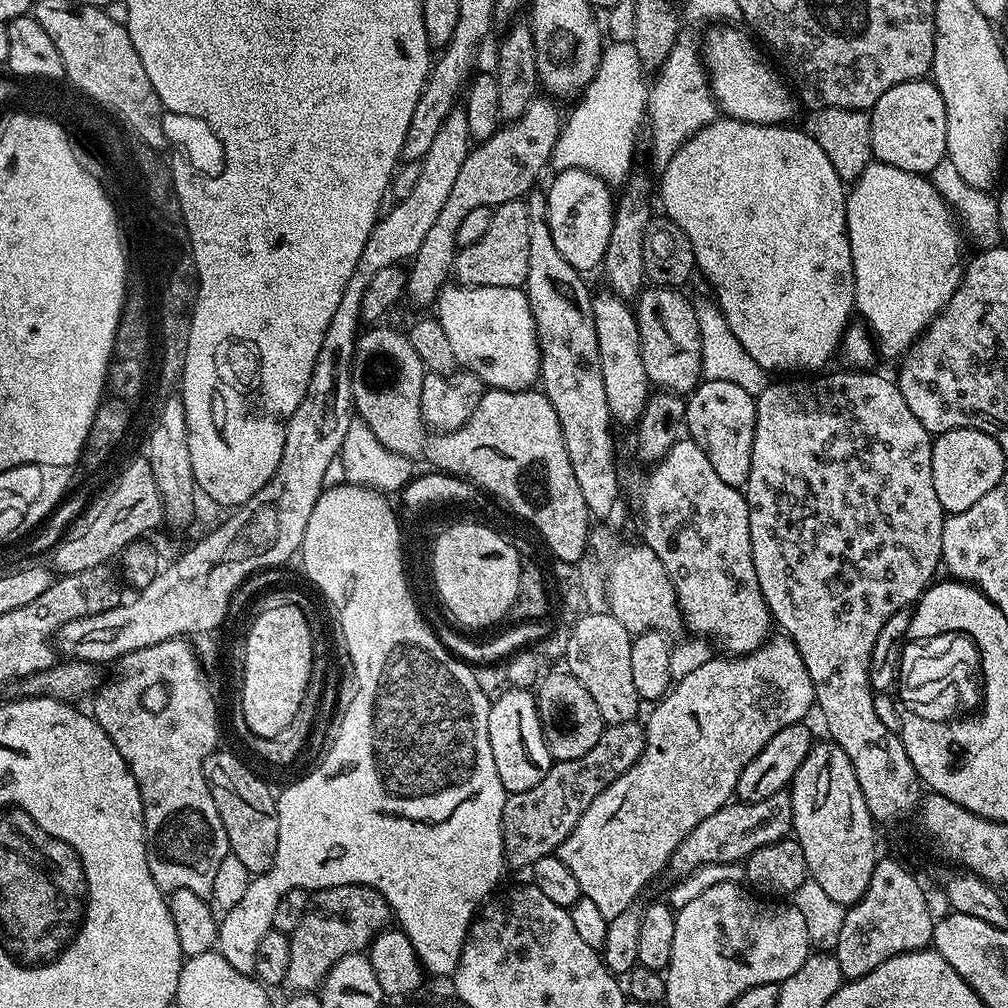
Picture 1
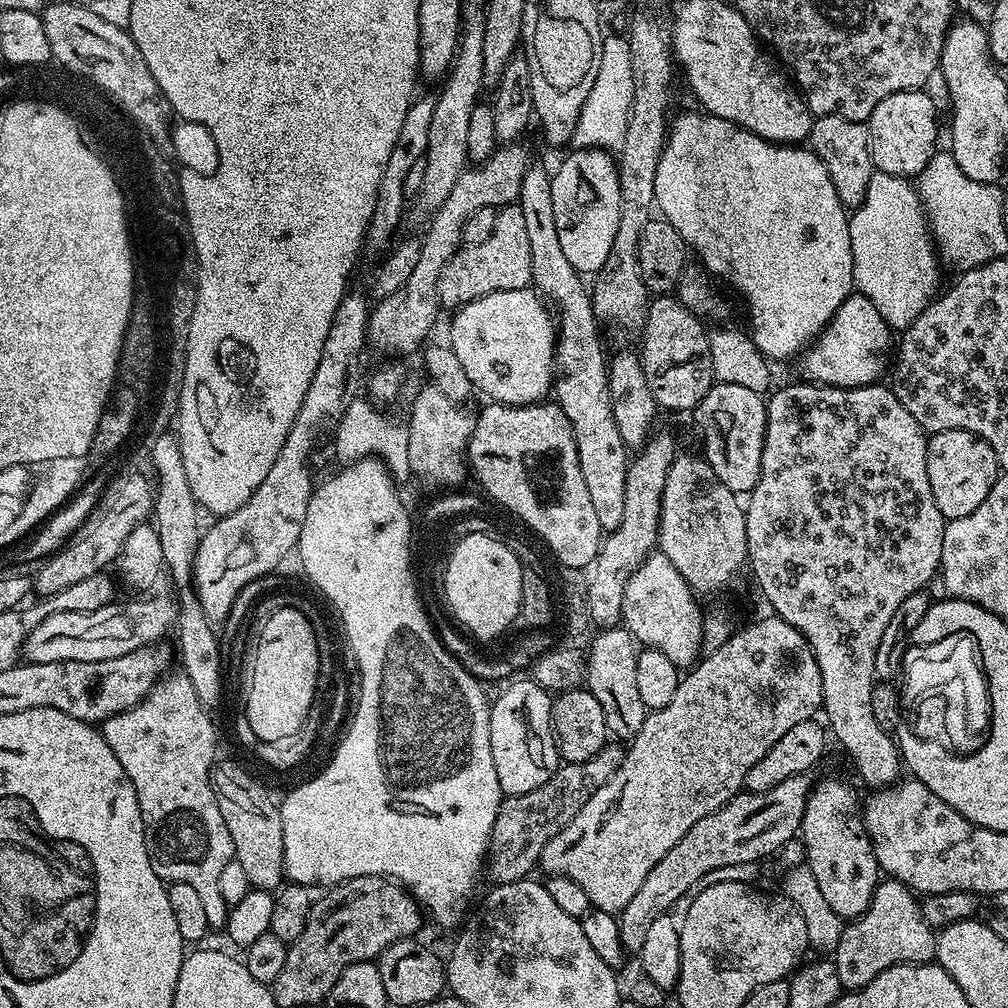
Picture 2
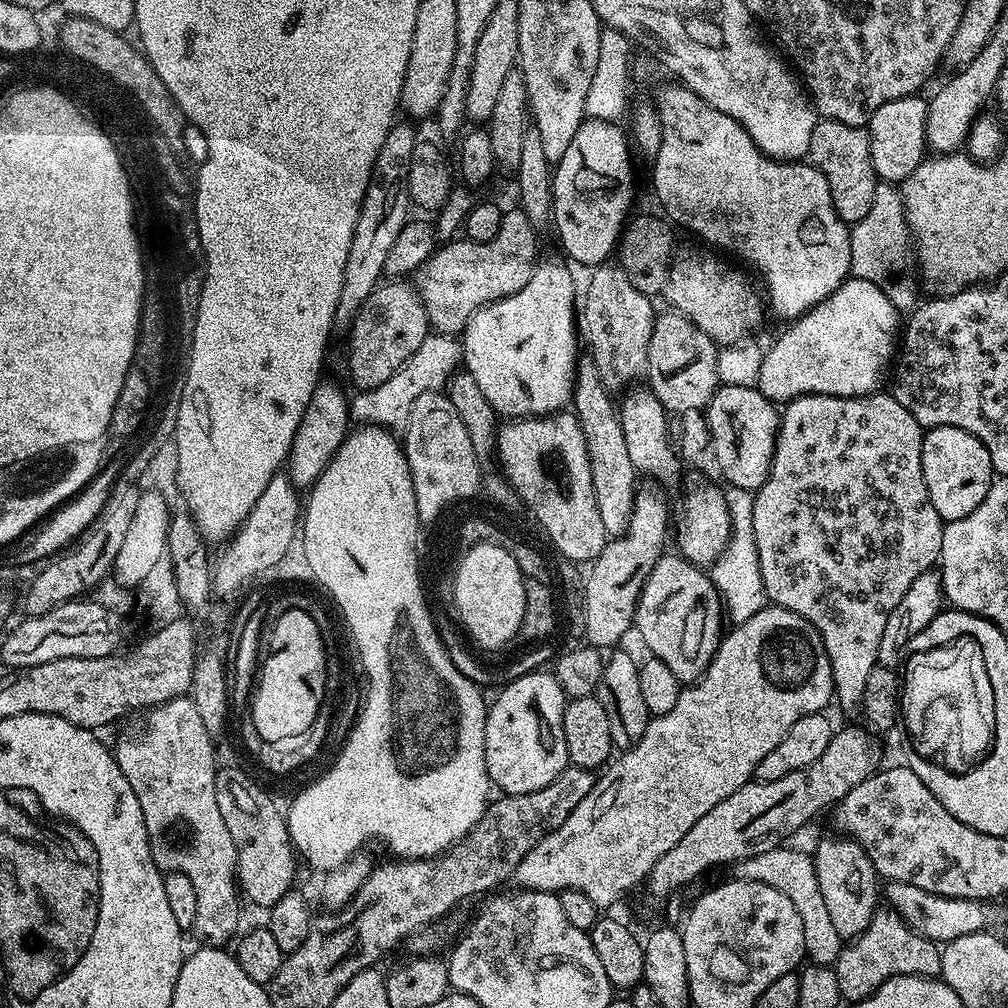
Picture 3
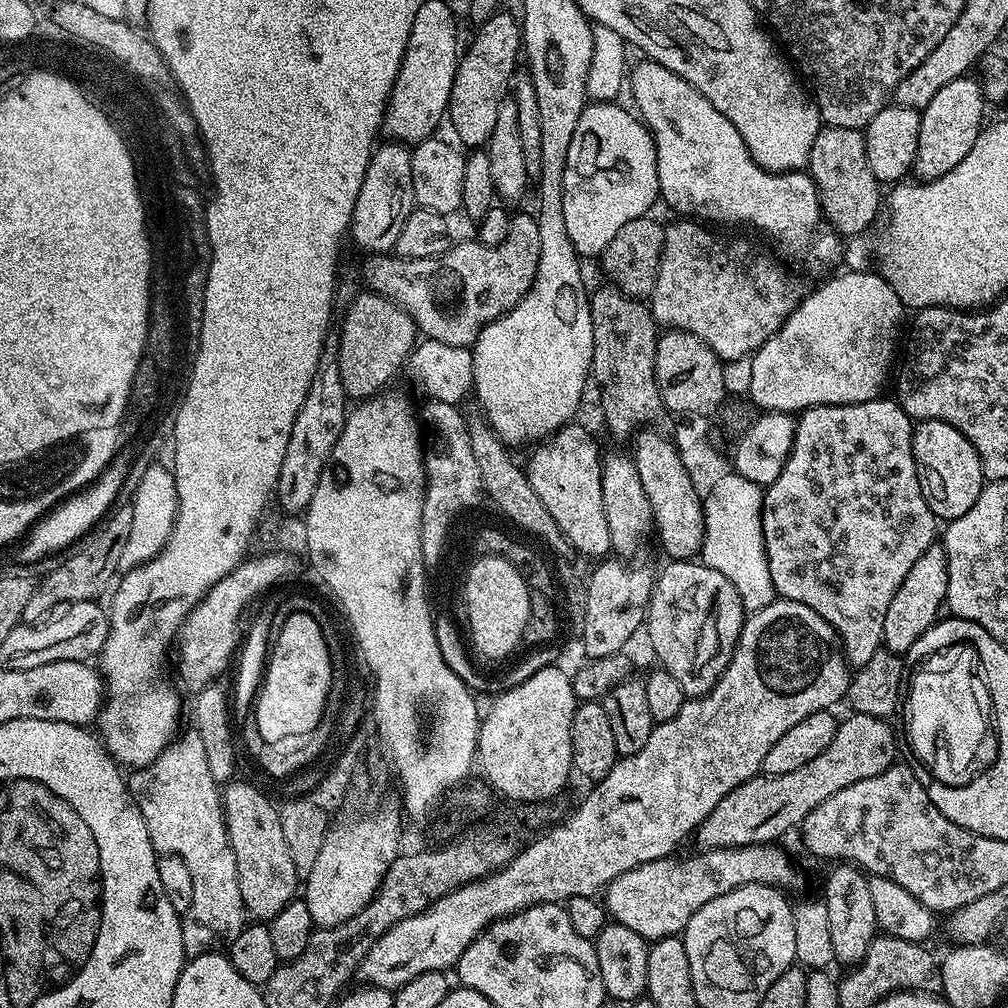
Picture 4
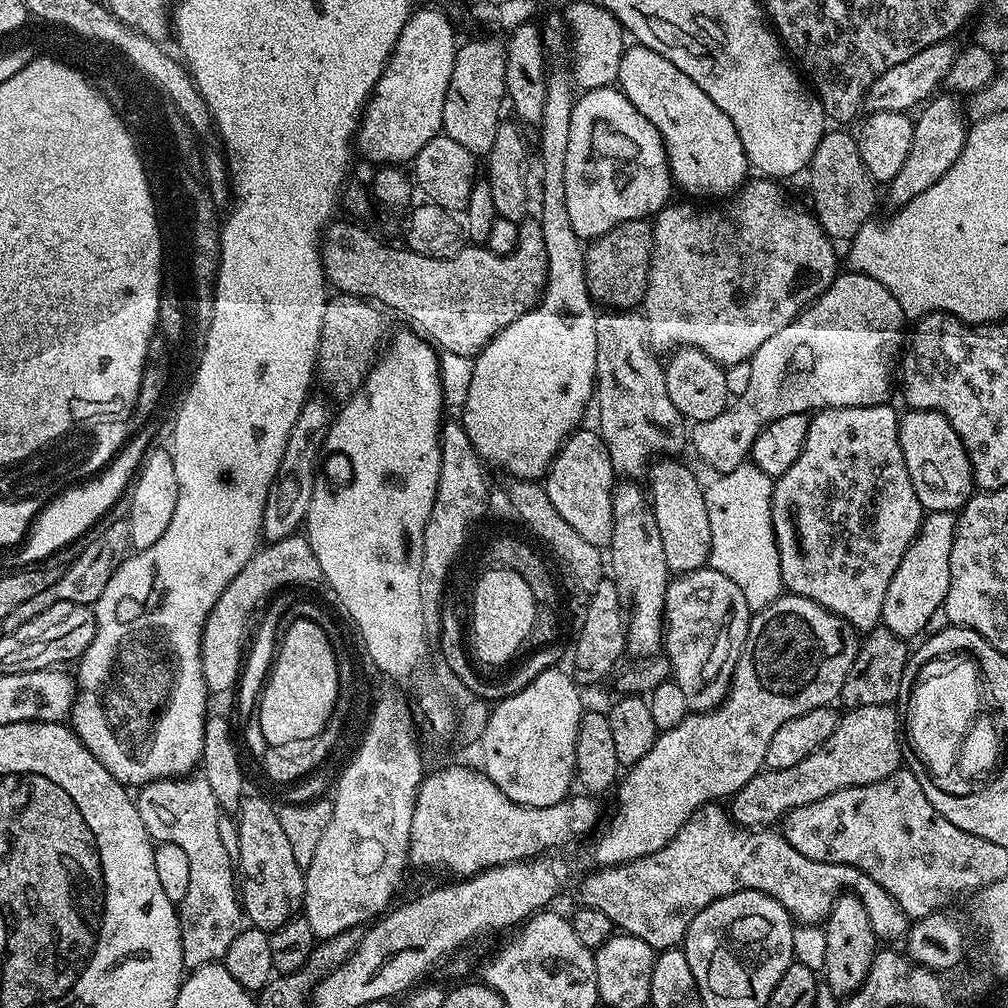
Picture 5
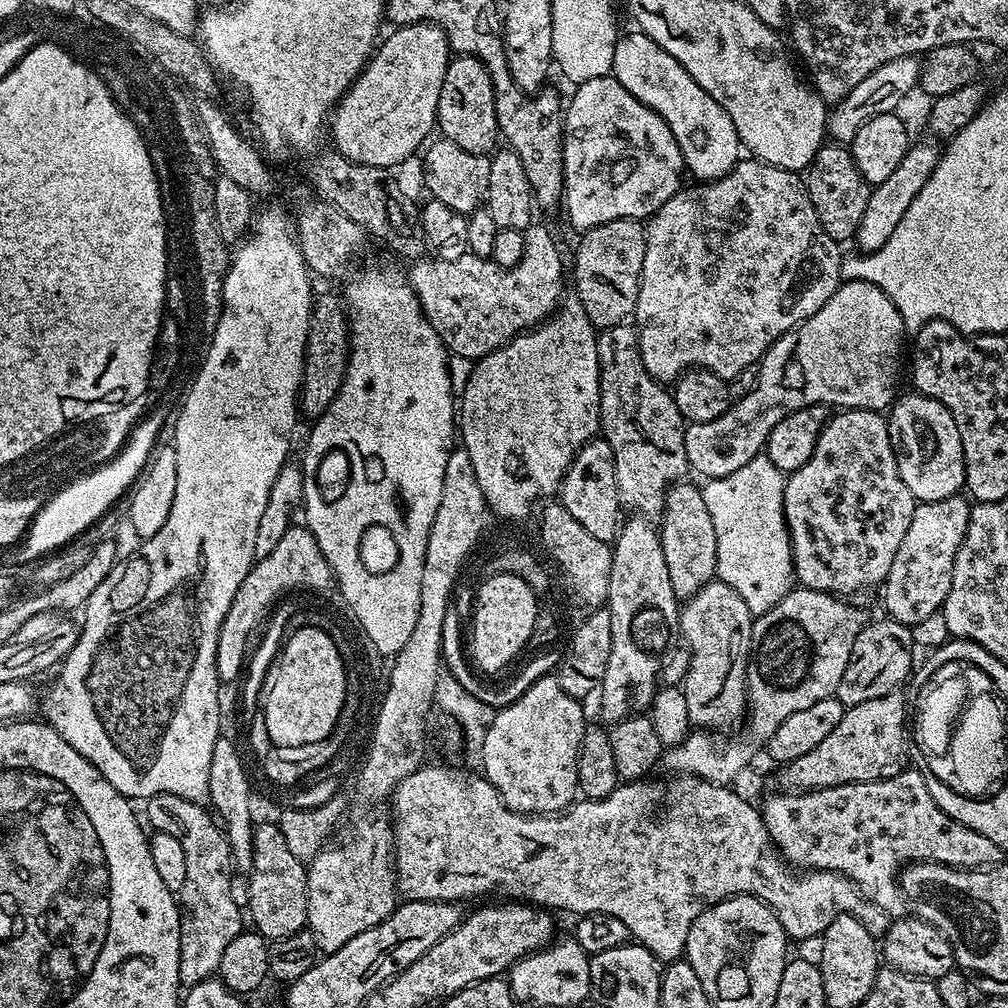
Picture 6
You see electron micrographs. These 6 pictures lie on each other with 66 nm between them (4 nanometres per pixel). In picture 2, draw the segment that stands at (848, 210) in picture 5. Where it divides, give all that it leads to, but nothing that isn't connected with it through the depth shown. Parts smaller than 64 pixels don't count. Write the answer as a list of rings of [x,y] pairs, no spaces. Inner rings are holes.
[[[818,116],[813,119],[807,143],[822,166],[826,166],[841,204],[845,209],[855,210],[866,198],[866,186],[870,186],[874,171],[867,123],[841,116]]]

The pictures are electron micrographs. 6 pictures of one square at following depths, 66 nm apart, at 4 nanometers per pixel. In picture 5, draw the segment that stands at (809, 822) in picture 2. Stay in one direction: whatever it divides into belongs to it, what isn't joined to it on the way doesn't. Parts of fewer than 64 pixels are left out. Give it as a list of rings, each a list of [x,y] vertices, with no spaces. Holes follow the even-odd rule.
[[[851,894],[839,896],[822,925],[826,934],[826,962],[822,969],[822,980],[836,997],[850,995],[866,978],[878,951],[874,930],[870,930],[870,918],[860,897]]]

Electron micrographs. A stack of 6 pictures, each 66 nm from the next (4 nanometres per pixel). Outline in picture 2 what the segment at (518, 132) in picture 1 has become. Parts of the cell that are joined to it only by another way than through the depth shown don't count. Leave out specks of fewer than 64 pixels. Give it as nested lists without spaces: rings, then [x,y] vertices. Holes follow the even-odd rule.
[[[520,142],[500,144],[496,152],[490,154],[490,158],[486,158],[478,165],[466,167],[464,172],[458,175],[458,180],[451,187],[450,194],[447,195],[446,200],[438,206],[435,212],[431,213],[429,220],[432,221],[429,222],[428,229],[425,230],[424,236],[422,235],[420,240],[418,266],[414,266],[414,274],[410,274],[410,282],[406,282],[406,286],[402,286],[402,290],[394,290],[394,294],[379,297],[371,305],[368,314],[367,343],[371,347],[373,344],[378,351],[385,352],[388,355],[385,357],[400,358],[396,356],[408,356],[411,352],[416,351],[416,353],[419,353],[422,345],[429,339],[427,336],[431,334],[432,327],[436,324],[436,315],[442,312],[440,295],[436,287],[440,281],[444,264],[450,262],[450,258],[454,258],[456,251],[464,244],[462,226],[466,226],[466,218],[470,218],[470,214],[482,210],[482,206],[490,206],[499,210],[506,204],[514,204],[519,201],[520,191],[522,190],[522,178],[526,178],[526,170],[530,163],[528,152],[522,145],[523,143]]]

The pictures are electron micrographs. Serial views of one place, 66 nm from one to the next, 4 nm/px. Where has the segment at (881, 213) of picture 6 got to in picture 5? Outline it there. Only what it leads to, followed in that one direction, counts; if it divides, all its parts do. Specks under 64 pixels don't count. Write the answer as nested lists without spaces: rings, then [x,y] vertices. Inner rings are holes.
[[[943,94],[929,99],[927,103],[919,109],[920,117],[915,117],[912,125],[912,141],[910,142],[910,154],[906,154],[906,162],[902,162],[902,170],[894,174],[894,178],[887,181],[888,200],[892,206],[908,204],[918,194],[930,190],[950,166],[958,160],[965,142],[968,141],[969,125],[966,123],[965,113],[955,95]]]

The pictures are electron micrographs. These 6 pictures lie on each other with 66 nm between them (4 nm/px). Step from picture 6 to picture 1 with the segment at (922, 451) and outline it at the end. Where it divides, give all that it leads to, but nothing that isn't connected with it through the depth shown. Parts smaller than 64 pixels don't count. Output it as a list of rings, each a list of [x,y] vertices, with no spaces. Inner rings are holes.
[[[951,428],[933,439],[930,470],[934,474],[938,502],[945,513],[951,514],[970,510],[974,502],[980,501],[985,494],[990,494],[990,490],[994,490],[994,486],[998,486],[1006,470],[1006,458],[1002,454],[1002,446],[998,446],[990,434],[982,434],[982,430],[973,428]]]

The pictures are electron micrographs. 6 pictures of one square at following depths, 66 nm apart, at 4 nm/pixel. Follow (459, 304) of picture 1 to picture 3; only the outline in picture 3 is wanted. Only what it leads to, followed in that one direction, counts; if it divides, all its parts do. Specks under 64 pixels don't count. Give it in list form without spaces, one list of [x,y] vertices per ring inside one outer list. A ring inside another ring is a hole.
[[[541,259],[534,274],[518,294],[510,294],[493,304],[478,308],[468,319],[462,333],[463,367],[478,382],[486,402],[504,418],[550,416],[559,412],[572,399],[572,390],[578,363],[578,288],[572,281],[567,263]]]

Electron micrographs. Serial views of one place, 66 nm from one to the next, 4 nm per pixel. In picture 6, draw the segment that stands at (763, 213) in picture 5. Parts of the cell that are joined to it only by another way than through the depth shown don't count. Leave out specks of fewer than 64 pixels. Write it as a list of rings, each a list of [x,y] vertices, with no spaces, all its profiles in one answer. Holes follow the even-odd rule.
[[[741,158],[720,180],[696,182],[693,185],[693,188],[681,187],[680,191],[674,193],[655,214],[647,217],[644,230],[646,258],[642,258],[642,274],[640,275],[634,327],[640,337],[642,362],[656,380],[675,382],[680,379],[683,372],[693,368],[704,368],[707,372],[718,374],[723,380],[731,382],[738,374],[759,365],[760,359],[767,354],[770,345],[778,338],[782,338],[792,328],[798,327],[803,320],[809,320],[814,314],[818,314],[822,306],[826,306],[826,302],[836,293],[836,289],[842,283],[840,278],[841,245],[834,238],[830,238],[826,230],[822,230],[818,222],[818,214],[814,214],[814,202],[810,202],[810,194],[799,172],[770,166],[755,158]]]

